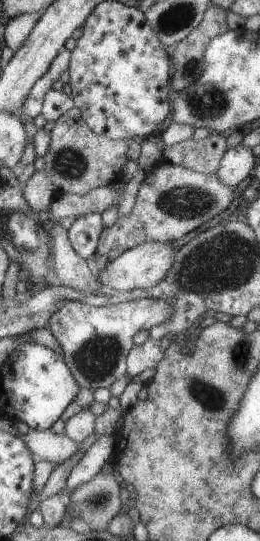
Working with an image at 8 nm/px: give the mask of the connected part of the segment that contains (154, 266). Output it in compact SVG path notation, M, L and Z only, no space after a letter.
M150 241L127 250L112 262L108 261L105 269L98 273L99 281L105 289L117 291L144 290L156 286L164 280L165 274L172 268L177 250L170 242Z

